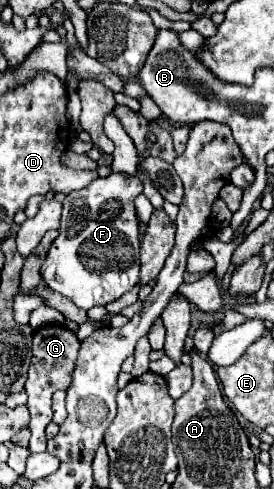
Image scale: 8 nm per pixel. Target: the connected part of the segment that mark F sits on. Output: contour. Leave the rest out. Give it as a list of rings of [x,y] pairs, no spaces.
[[[110,173],[66,195],[60,235],[44,259],[44,277],[56,279],[56,291],[78,307],[90,309],[116,301],[140,281],[140,233],[134,209],[138,193],[142,193],[142,181],[138,177],[128,179]]]

